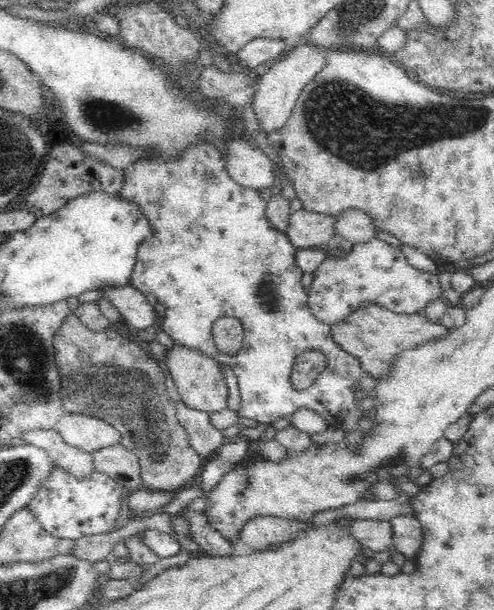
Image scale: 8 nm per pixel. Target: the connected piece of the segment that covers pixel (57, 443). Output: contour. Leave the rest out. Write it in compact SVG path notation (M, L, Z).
M56 429L30 431L24 435L23 440L29 445L47 451L48 456L61 469L79 481L91 479L96 470L92 454L71 447Z

